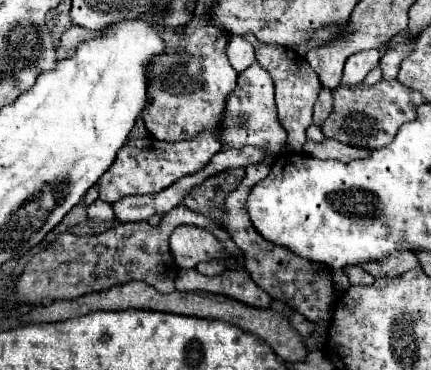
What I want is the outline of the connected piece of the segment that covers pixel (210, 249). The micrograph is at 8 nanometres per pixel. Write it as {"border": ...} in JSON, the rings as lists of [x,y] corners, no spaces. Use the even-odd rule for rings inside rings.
{"border":[[[194,225],[176,227],[170,235],[170,253],[178,267],[196,267],[200,261],[228,257],[212,233]]]}

